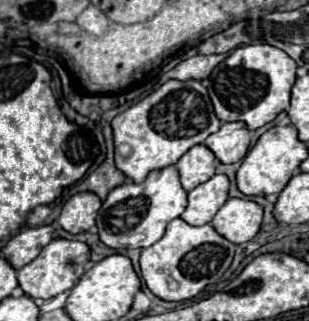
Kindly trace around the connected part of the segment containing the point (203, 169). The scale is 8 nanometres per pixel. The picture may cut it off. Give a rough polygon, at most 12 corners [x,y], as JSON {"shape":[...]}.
{"shape":[[206,145],[180,157],[176,169],[184,191],[216,173],[216,157]]}

